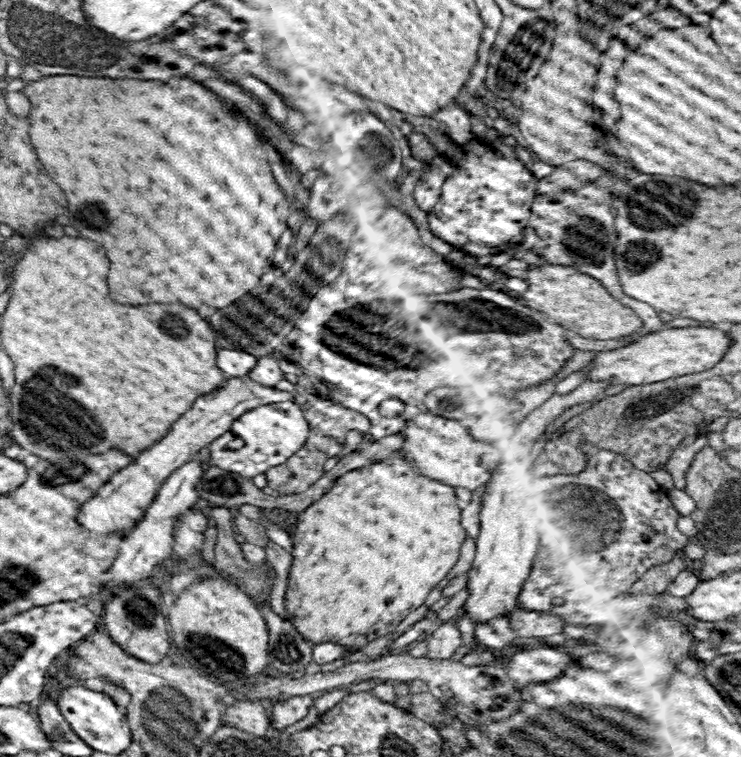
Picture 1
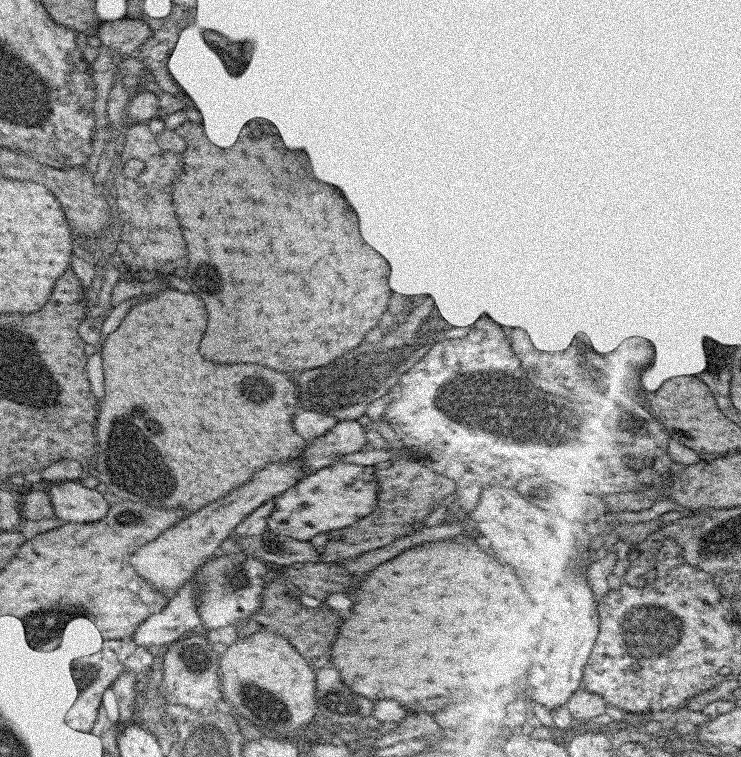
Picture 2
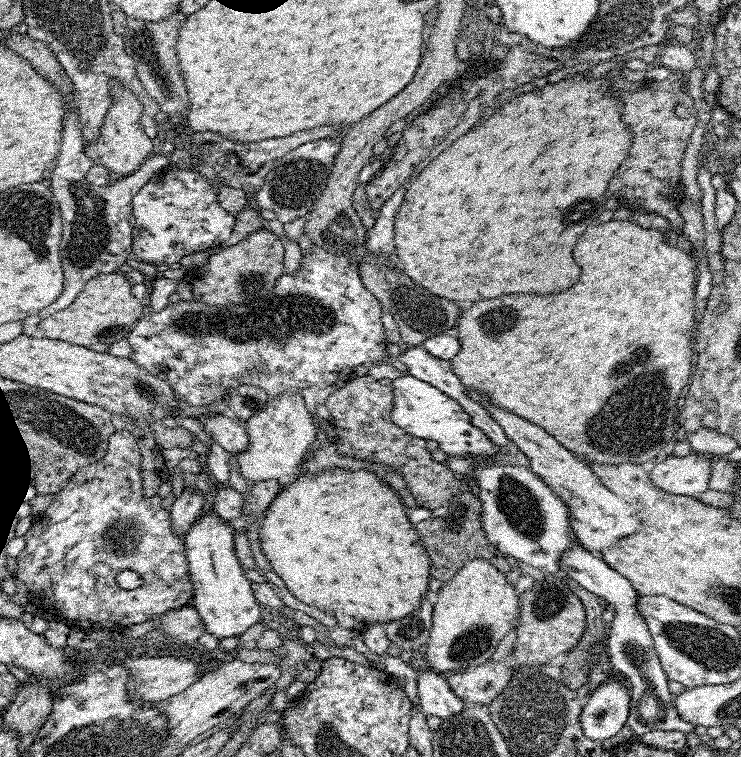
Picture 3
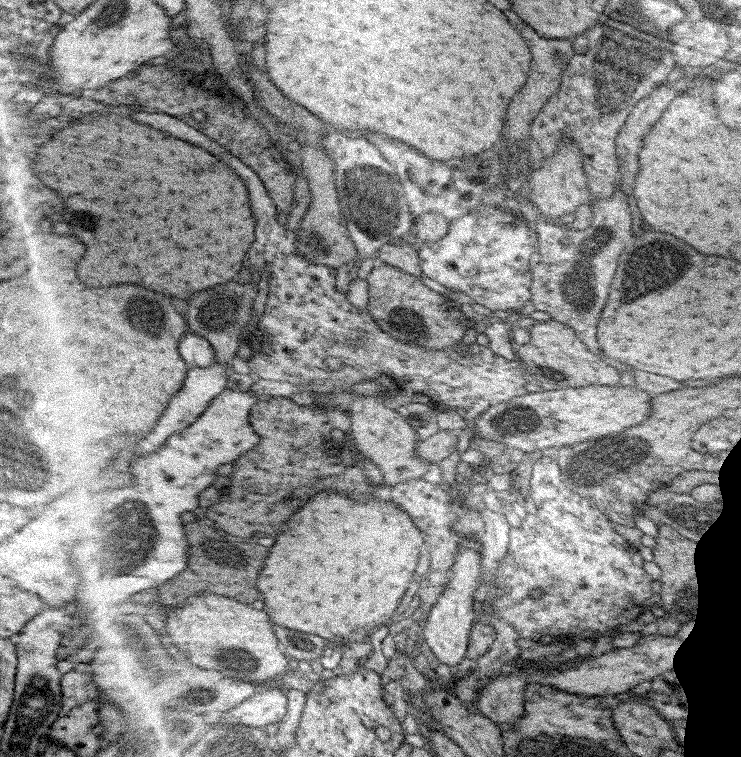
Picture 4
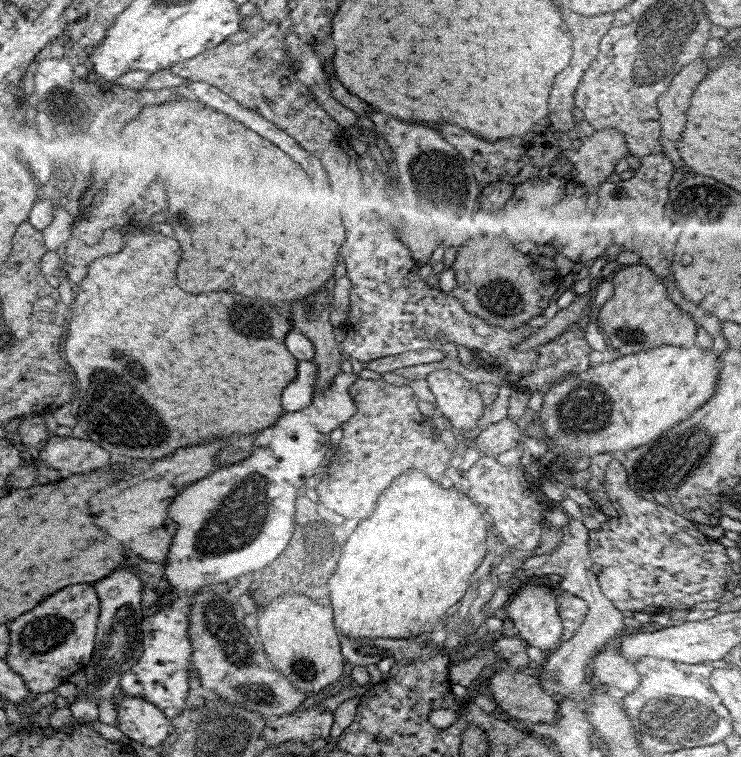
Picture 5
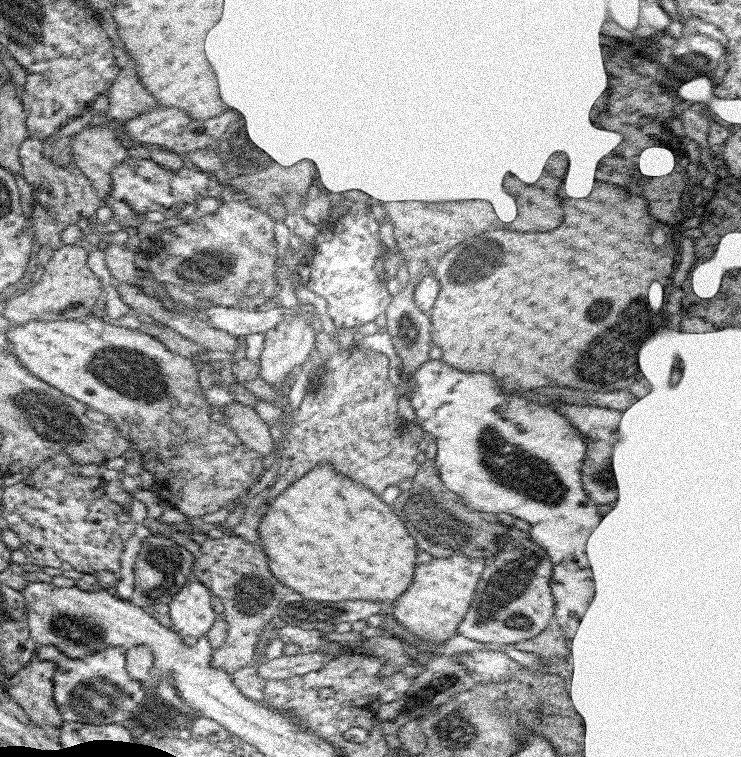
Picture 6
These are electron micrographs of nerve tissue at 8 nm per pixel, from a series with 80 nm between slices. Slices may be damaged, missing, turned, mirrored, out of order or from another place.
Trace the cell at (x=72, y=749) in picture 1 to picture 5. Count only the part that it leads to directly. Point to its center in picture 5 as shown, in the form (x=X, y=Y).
(x=117, y=647)

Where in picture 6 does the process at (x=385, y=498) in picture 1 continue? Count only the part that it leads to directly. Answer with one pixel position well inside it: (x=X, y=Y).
(x=330, y=539)

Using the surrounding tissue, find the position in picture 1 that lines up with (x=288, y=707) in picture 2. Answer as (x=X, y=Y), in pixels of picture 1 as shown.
(x=249, y=667)

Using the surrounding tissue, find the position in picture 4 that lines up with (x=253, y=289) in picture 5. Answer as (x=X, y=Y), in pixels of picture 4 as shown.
(x=157, y=286)

